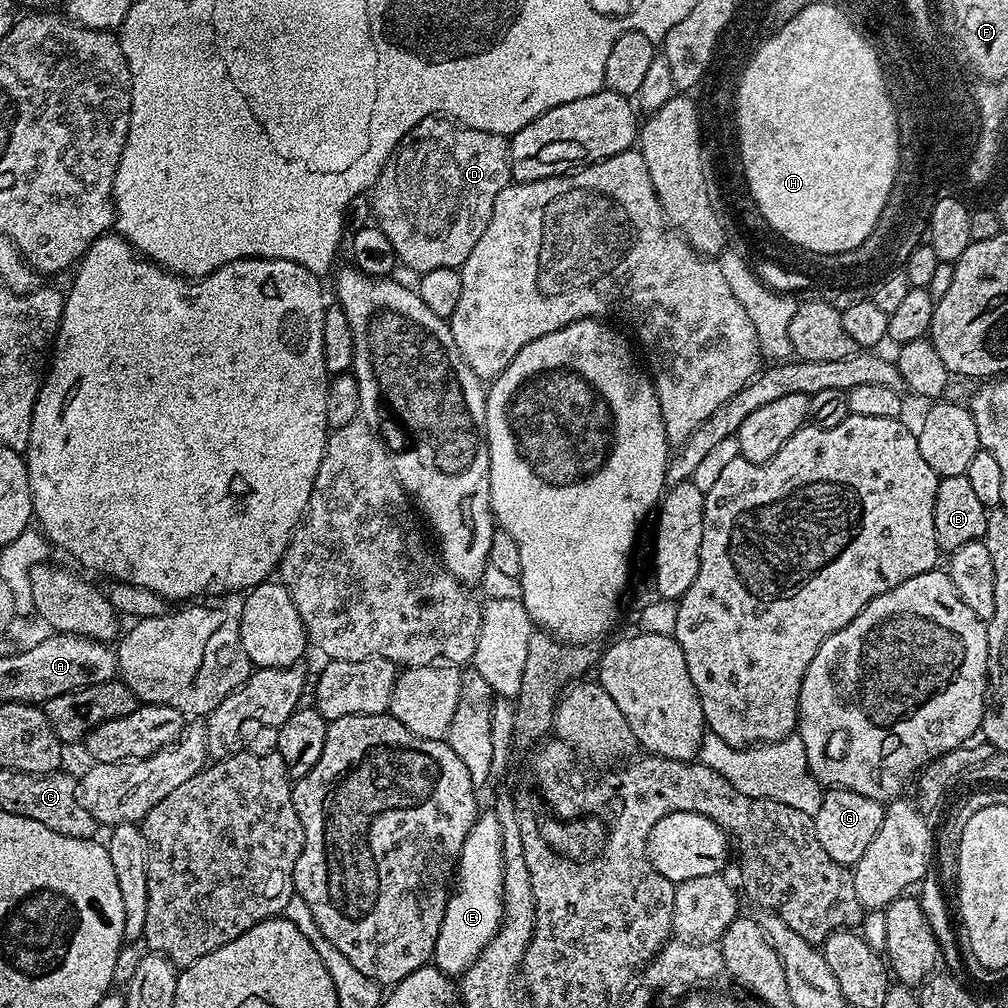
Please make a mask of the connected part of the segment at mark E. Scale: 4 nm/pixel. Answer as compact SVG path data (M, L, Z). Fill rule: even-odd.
M481 815L474 822L470 834L466 834L466 842L462 842L458 871L454 876L454 891L449 895L448 905L442 918L442 930L438 930L436 967L456 978L463 974L474 961L480 957L482 950L494 938L504 918L504 859L502 858L502 830L495 815Z

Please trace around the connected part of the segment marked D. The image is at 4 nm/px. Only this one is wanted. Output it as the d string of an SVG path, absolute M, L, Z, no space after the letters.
M427 116L422 122L418 122L418 126L414 126L400 139L399 146L393 150L387 162L384 163L384 169L381 170L380 177L376 179L376 183L371 189L370 199L374 224L390 240L390 245L393 246L395 252L395 259L401 265L404 263L406 267L413 268L416 274L443 268L460 269L464 265L466 258L470 258L470 250L474 250L474 246L478 246L478 238L482 238L482 230L486 230L486 226L490 222L490 214L494 210L494 198L498 198L498 194L502 194L504 187L512 180L512 171L508 161L508 145L509 141L498 134L465 128L447 118L438 116Z

